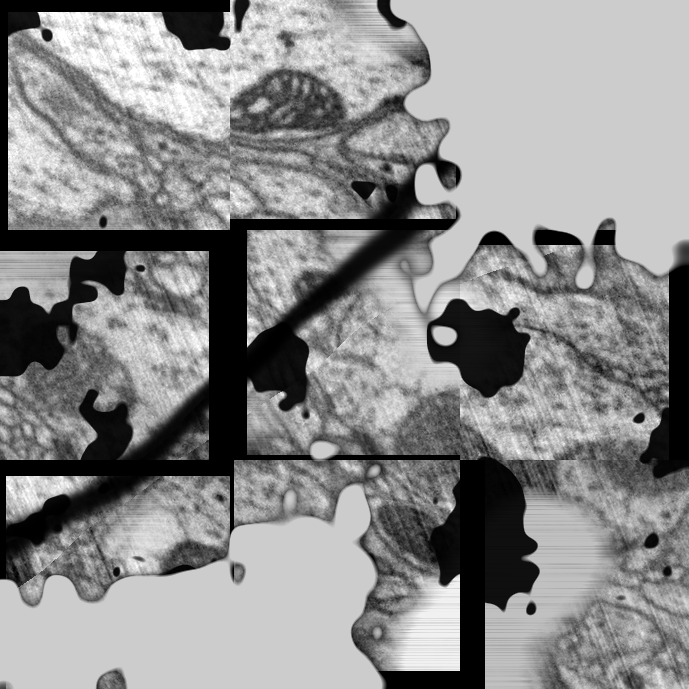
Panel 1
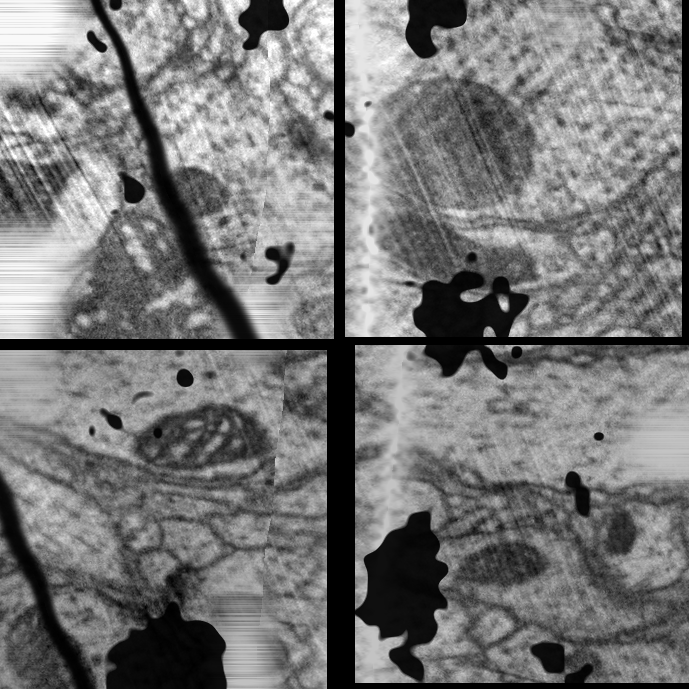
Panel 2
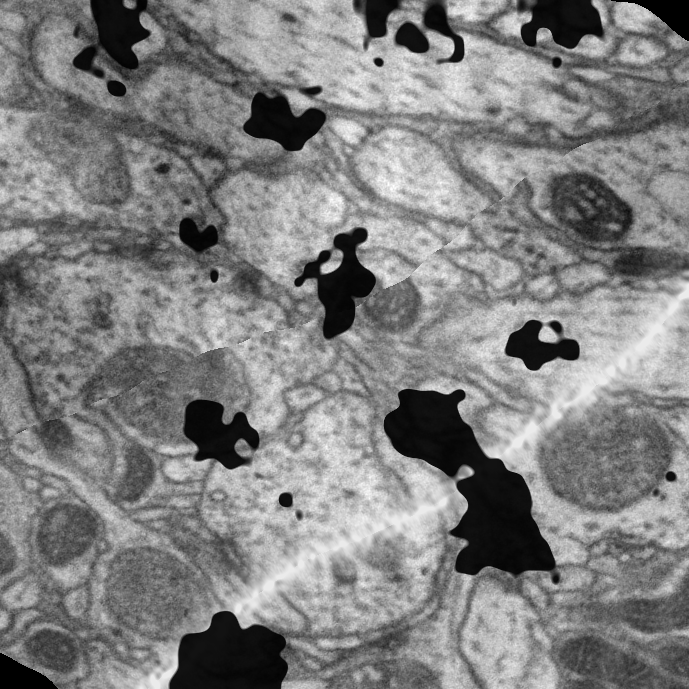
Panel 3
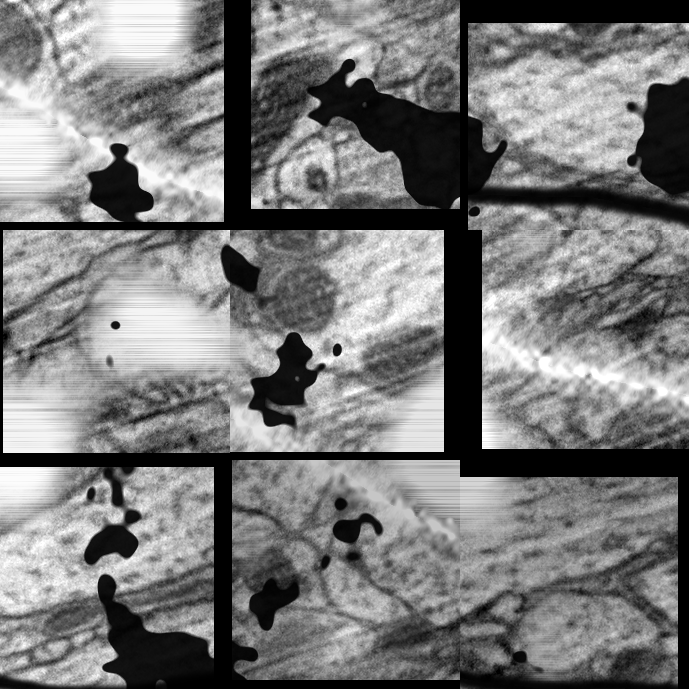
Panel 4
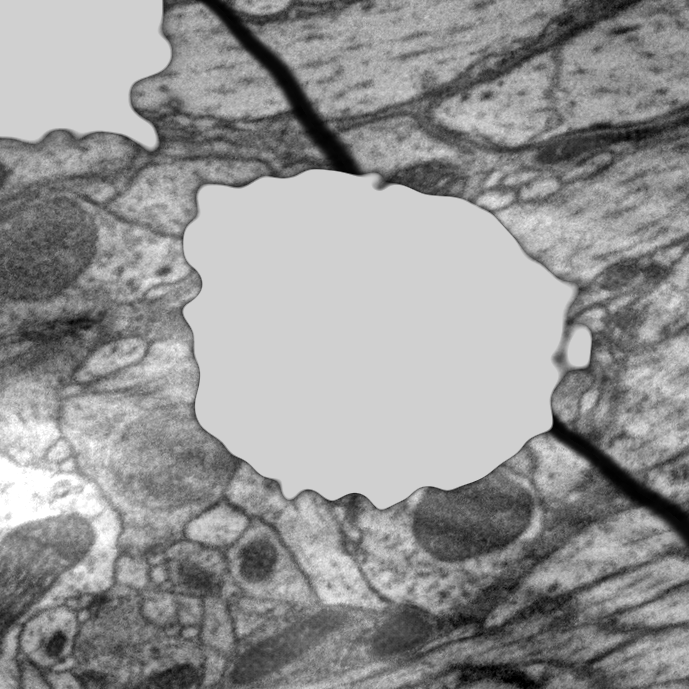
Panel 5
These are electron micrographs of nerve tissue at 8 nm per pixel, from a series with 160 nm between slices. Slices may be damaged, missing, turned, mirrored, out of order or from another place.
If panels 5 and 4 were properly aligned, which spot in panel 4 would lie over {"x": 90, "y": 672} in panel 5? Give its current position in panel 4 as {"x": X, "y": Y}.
{"x": 348, "y": 197}

